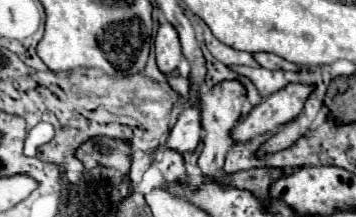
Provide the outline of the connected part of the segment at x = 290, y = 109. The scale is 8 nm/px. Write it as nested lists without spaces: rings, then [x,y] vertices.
[[[289,84],[287,88],[263,98],[259,106],[255,106],[245,120],[241,120],[233,132],[233,142],[249,142],[255,136],[263,136],[293,120],[301,110],[303,102],[311,94],[311,86]]]

